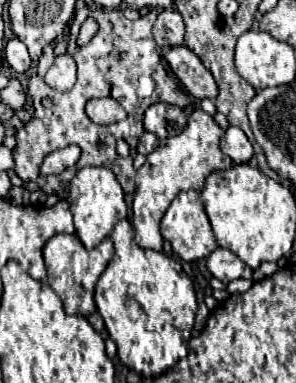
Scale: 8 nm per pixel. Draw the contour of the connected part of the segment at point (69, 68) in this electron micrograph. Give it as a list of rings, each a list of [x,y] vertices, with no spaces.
[[[63,54],[63,56],[57,56],[57,58],[55,58],[55,64],[47,70],[47,74],[45,74],[43,80],[45,80],[45,84],[51,86],[53,90],[67,92],[67,90],[73,88],[75,78],[77,78],[75,60],[73,60],[69,54]]]

